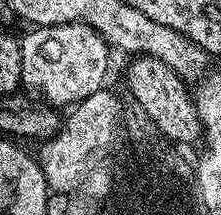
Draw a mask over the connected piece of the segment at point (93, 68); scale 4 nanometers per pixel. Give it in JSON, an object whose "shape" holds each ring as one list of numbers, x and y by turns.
{"shape":[[84,21,43,25,28,30,21,42,21,85,46,97,50,106,73,107,100,89,106,88,111,46]]}

